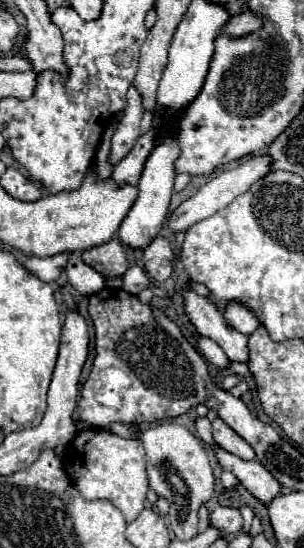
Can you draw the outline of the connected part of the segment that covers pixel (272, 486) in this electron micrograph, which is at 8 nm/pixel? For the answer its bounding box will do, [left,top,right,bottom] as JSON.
[212,444,280,504]

